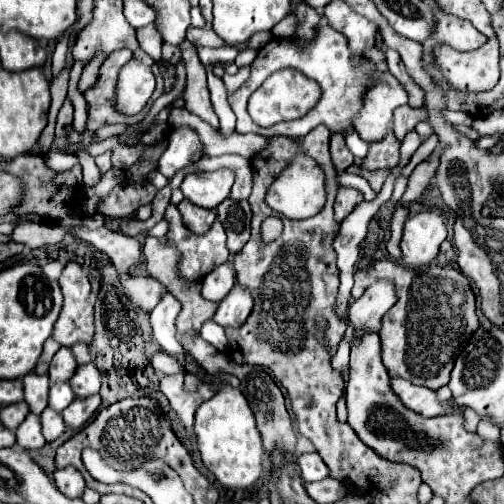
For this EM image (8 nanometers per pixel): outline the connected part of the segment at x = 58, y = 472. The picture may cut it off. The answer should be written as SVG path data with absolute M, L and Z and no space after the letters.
M69 465L65 469L55 469L53 475L55 475L55 485L63 495L67 495L67 497L81 497L83 495L85 479L77 469L73 469Z

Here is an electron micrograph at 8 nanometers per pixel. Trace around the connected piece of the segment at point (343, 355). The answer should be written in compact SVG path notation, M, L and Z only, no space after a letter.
M349 323L349 329L345 331L345 337L338 345L336 354L332 357L332 366L335 370L338 370L344 376L350 373L350 348L351 348L351 335L353 333L353 325Z

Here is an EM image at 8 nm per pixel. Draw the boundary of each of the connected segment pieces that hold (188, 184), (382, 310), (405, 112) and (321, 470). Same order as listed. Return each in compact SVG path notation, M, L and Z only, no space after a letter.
M217 169L217 171L197 171L187 173L181 191L185 199L189 199L193 205L215 209L221 201L225 201L231 193L235 181L235 173L231 169Z
M375 281L369 289L351 303L349 319L361 331L379 331L381 317L397 303L391 281Z
M403 105L403 107L397 107L395 109L395 119L393 119L393 133L397 137L397 141L403 141L405 135L409 131L413 131L413 127L419 123L419 121L427 121L425 119L427 113L425 109L413 109L409 105Z
M305 453L299 459L299 467L301 467L301 477L305 481L323 481L329 477L329 467L323 463L323 459L319 457L319 453Z

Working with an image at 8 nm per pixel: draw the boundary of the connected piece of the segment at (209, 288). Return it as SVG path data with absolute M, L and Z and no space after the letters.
M223 263L219 265L217 269L213 269L207 279L203 281L203 289L201 289L201 295L207 299L207 301L213 301L213 303L219 303L235 285L235 273L233 273L233 267L231 263Z

